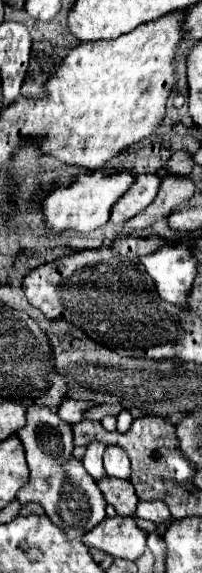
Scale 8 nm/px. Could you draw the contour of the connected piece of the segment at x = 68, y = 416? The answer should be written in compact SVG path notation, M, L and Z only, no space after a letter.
M64 399L62 405L58 407L58 415L60 415L66 423L78 423L78 421L82 421L82 413L84 413L86 409L90 409L92 405L94 405L94 403Z

